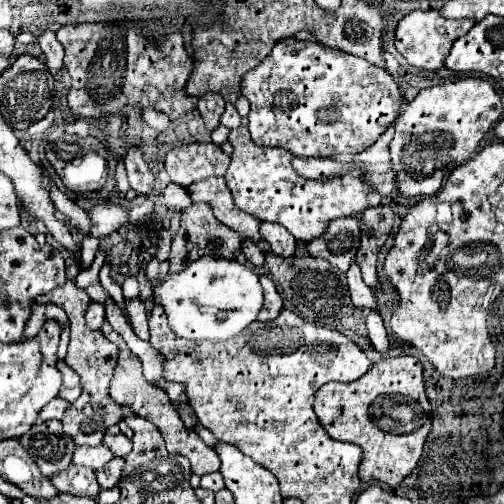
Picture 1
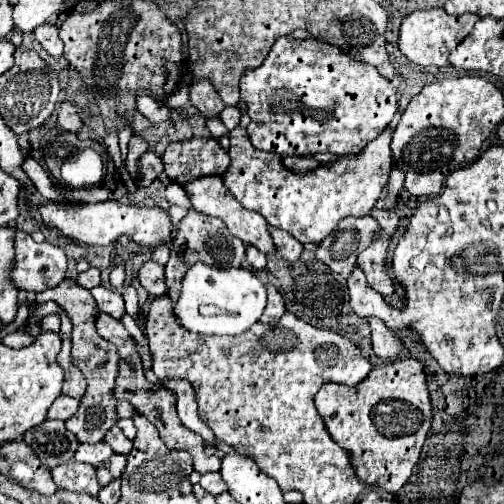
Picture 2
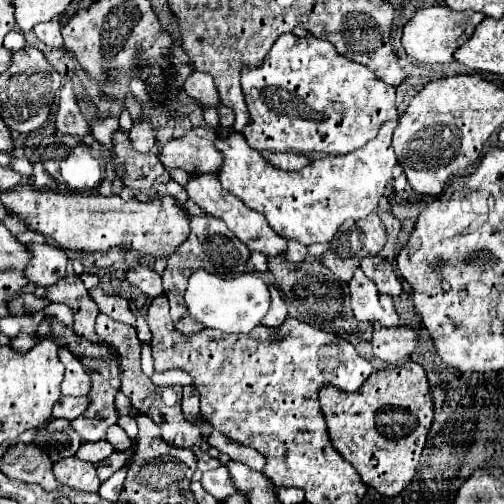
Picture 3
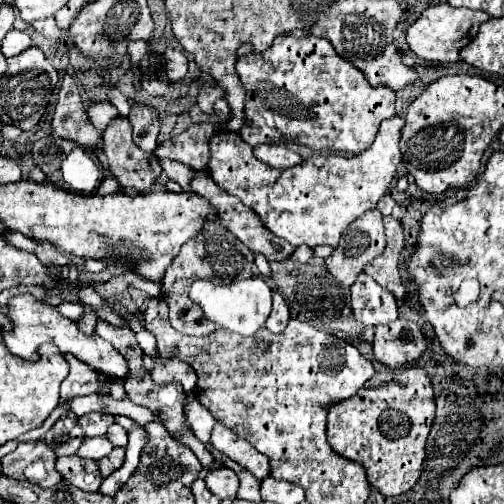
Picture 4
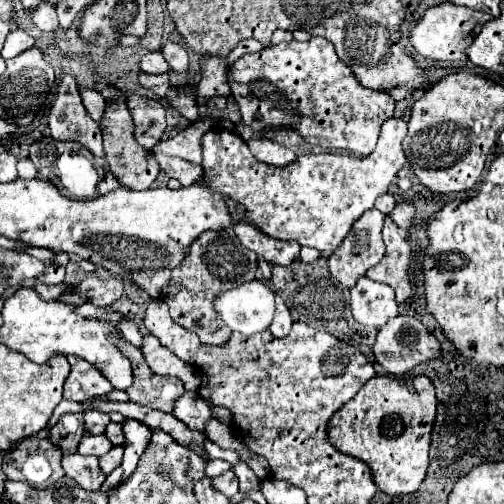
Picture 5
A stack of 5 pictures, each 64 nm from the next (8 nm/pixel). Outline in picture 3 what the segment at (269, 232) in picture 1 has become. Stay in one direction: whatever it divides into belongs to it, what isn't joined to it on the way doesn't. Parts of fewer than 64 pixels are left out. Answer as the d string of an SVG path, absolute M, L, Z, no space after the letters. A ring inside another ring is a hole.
M288 242L288 250L286 250L286 260L290 262L302 262L308 256L308 248L296 242Z

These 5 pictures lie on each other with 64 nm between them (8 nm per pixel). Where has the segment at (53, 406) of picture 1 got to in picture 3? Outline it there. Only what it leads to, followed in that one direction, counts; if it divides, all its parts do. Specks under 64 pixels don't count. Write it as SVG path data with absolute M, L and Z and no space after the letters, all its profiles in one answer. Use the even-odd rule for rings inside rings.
M62 396L56 402L52 414L54 414L54 418L66 416L66 418L74 420L76 416L80 416L88 408L88 404L90 404L90 398L88 396L80 396L80 398L66 398L66 396Z

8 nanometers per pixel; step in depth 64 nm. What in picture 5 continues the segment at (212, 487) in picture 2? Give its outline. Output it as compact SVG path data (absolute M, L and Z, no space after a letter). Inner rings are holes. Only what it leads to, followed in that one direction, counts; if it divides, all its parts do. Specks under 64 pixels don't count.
M232 470L224 472L222 476L214 478L214 488L218 488L220 492L226 492L226 496L234 496L236 488L238 488L238 478Z

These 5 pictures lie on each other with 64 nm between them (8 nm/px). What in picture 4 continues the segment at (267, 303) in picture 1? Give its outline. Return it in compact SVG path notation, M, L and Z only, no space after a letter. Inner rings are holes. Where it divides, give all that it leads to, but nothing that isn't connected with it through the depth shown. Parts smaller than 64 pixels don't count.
M274 292L274 308L272 308L272 314L268 318L266 328L274 334L280 334L288 326L288 320L290 320L290 310L288 310L284 298L278 292Z

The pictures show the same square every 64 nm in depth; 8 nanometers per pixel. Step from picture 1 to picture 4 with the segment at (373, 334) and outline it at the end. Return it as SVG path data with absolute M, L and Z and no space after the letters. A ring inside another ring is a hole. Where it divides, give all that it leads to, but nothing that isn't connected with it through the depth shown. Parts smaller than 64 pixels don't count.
M398 318L392 324L376 326L374 356L380 364L402 370L412 366L426 350L430 340L424 330L406 318Z

